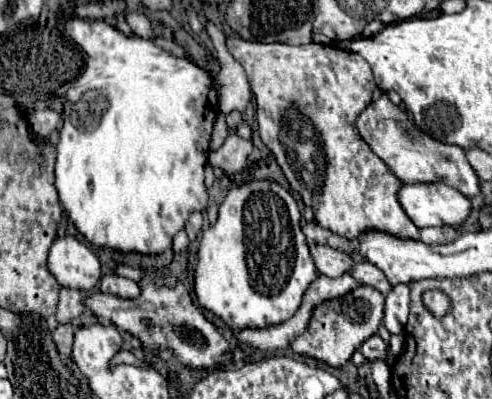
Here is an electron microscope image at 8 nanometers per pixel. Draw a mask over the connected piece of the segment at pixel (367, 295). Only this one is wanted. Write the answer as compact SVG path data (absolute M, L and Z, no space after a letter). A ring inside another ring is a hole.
M366 284L358 286L356 290L348 292L338 300L320 304L312 314L306 332L292 342L292 350L322 360L334 368L344 366L350 360L350 356L360 348L360 344L378 332L382 318L384 318L384 294Z

